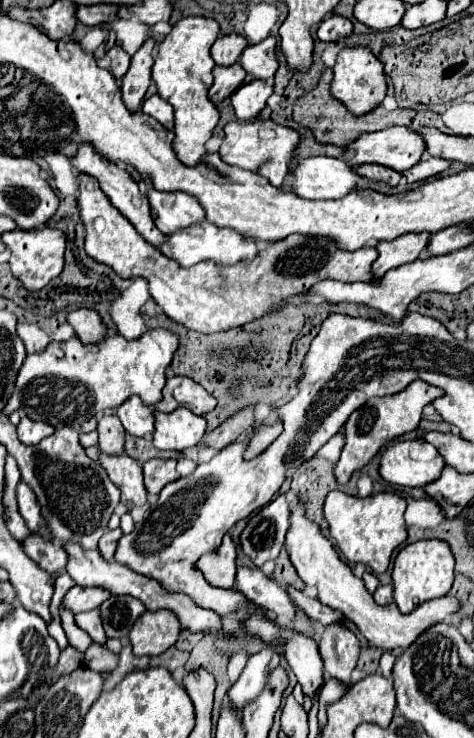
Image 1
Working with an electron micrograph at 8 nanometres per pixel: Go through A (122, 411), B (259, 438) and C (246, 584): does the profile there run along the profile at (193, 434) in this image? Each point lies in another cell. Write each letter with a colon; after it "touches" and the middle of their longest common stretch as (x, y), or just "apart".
A: touches (154, 422)
B: apart
C: apart

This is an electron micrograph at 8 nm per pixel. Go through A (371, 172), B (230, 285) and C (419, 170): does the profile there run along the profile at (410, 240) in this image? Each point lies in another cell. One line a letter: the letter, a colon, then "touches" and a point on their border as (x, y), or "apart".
A: apart
B: touches (373, 262)
C: apart

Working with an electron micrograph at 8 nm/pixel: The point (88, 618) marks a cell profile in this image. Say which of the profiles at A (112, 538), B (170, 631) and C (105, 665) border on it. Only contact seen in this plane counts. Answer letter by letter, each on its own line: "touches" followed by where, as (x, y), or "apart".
A: apart
B: apart
C: touches (97, 642)

